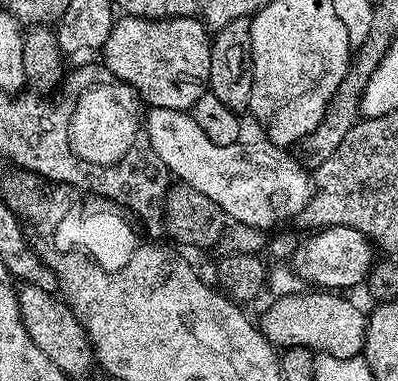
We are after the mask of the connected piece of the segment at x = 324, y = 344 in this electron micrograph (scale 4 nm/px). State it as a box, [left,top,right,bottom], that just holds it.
[261,289,367,359]

